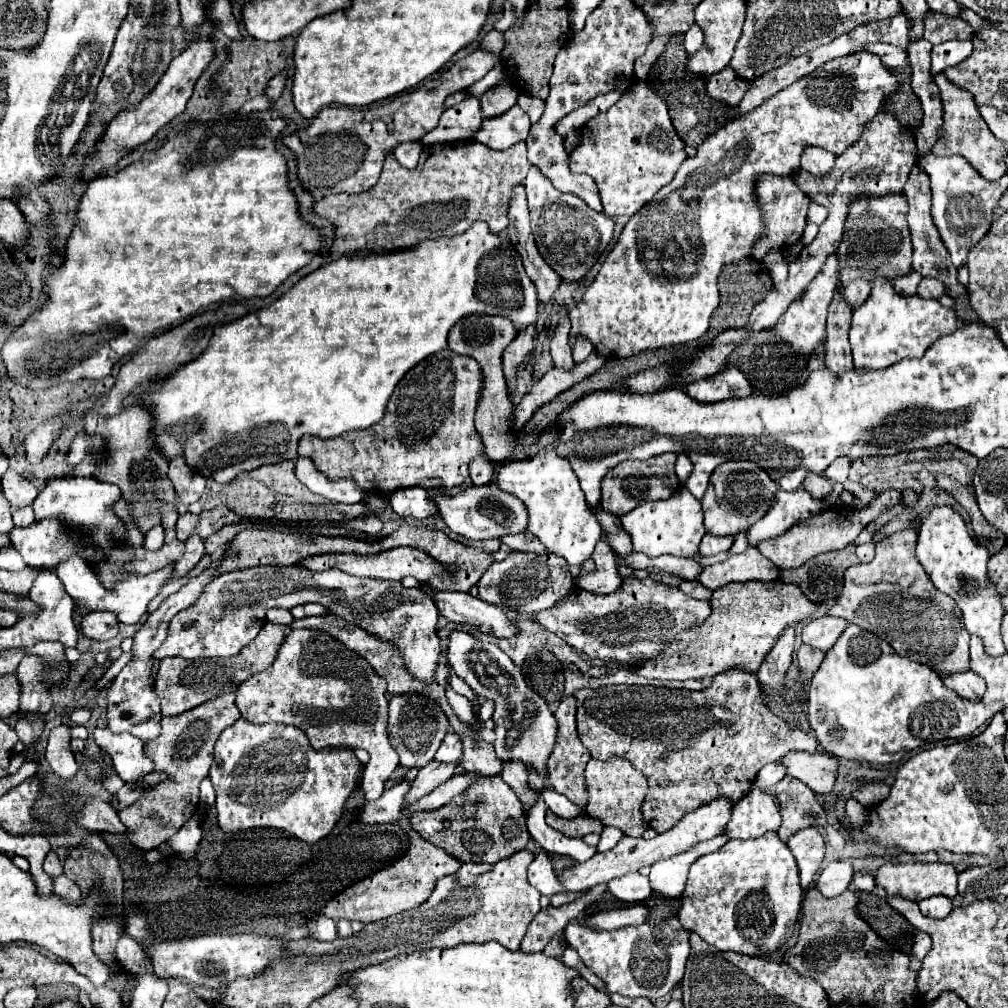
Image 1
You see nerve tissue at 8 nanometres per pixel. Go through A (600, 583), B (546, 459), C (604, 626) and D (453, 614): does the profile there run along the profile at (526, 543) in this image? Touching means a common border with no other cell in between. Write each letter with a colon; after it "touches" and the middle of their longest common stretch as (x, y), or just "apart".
A: apart
B: touches (538, 540)
C: apart
D: apart

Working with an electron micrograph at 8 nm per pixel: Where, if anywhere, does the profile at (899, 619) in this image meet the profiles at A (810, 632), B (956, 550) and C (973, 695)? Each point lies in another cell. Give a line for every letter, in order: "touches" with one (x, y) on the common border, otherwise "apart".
A: touches (839, 617)
B: touches (936, 587)
C: touches (956, 674)

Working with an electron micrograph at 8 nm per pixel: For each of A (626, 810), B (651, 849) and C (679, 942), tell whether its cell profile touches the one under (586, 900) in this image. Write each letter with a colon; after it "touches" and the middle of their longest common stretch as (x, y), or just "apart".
A: apart
B: touches (594, 885)
C: touches (571, 919)

